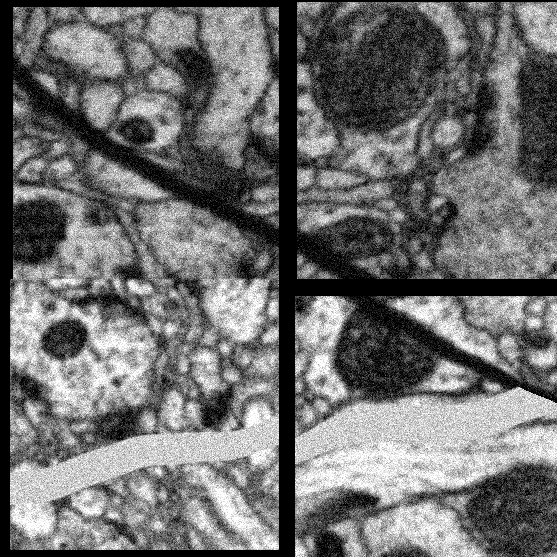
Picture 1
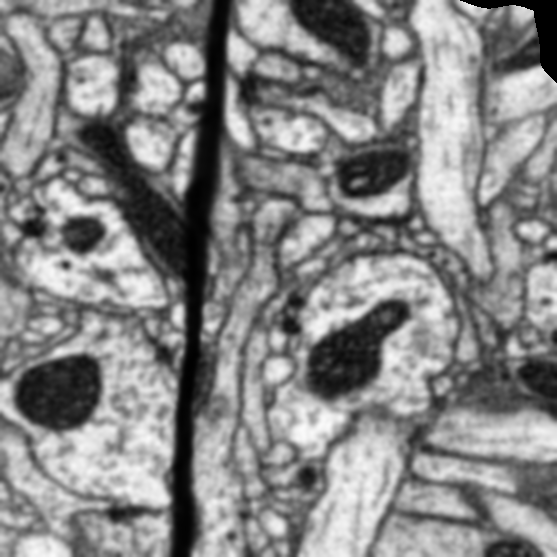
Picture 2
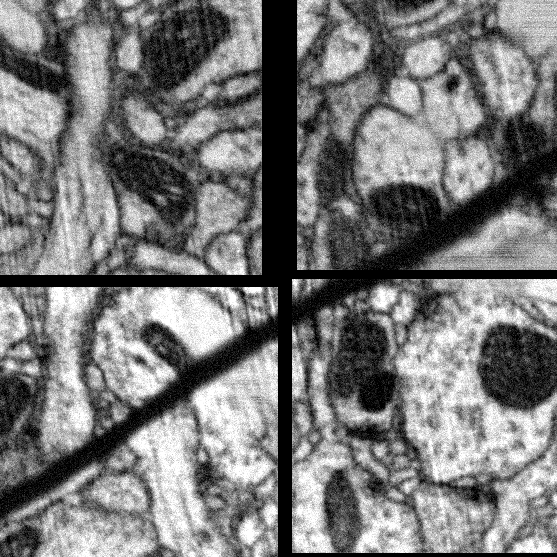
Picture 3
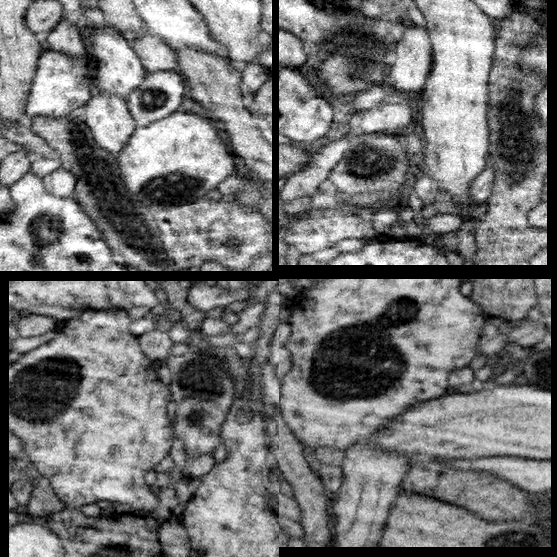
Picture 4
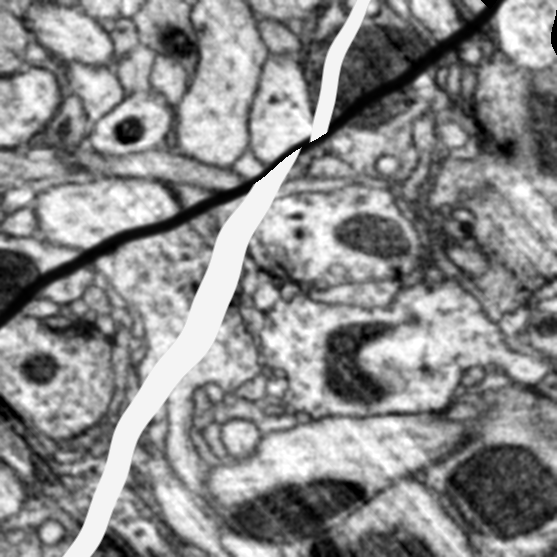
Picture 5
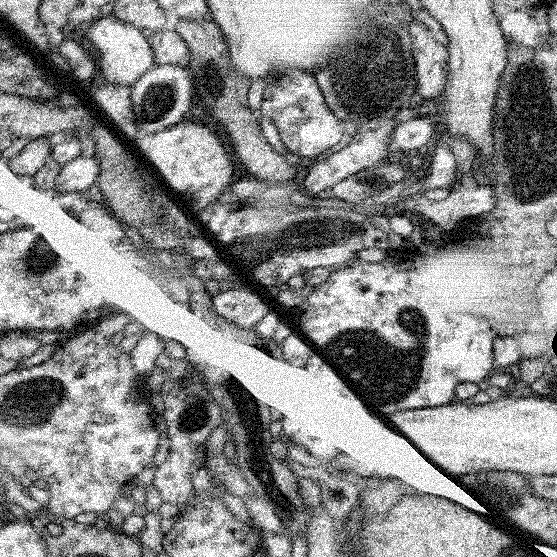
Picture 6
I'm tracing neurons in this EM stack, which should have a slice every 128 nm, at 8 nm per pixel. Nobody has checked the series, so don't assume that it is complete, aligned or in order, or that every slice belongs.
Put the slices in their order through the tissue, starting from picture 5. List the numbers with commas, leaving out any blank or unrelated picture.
5, 1, 6, 4, 2, 3

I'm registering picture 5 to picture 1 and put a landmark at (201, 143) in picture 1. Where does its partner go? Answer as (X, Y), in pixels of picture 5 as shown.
(197, 137)

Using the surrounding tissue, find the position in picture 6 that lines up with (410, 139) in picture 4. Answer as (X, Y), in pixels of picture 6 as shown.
(418, 153)

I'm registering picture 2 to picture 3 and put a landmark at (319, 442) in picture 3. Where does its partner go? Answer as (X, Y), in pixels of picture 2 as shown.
(216, 462)

